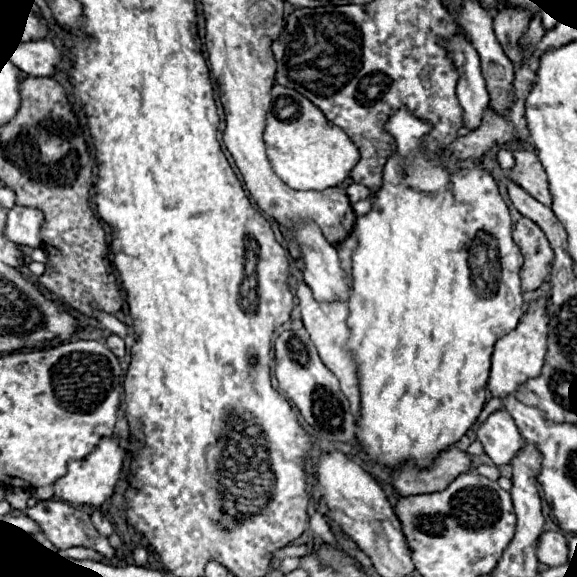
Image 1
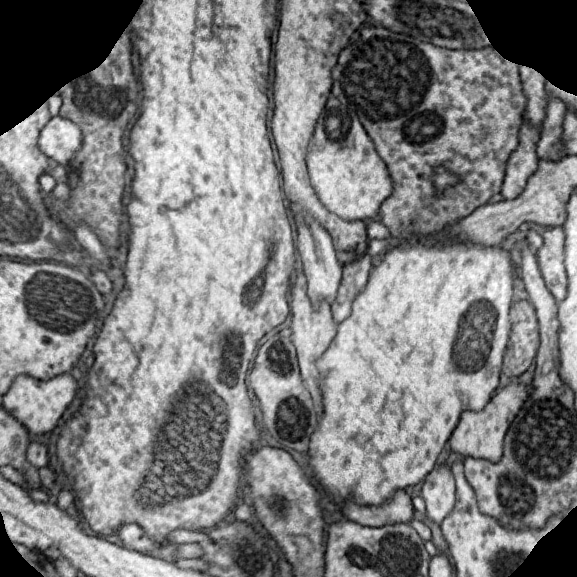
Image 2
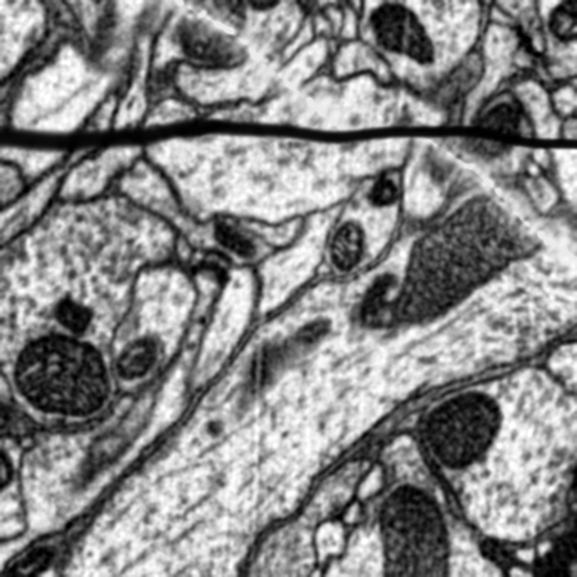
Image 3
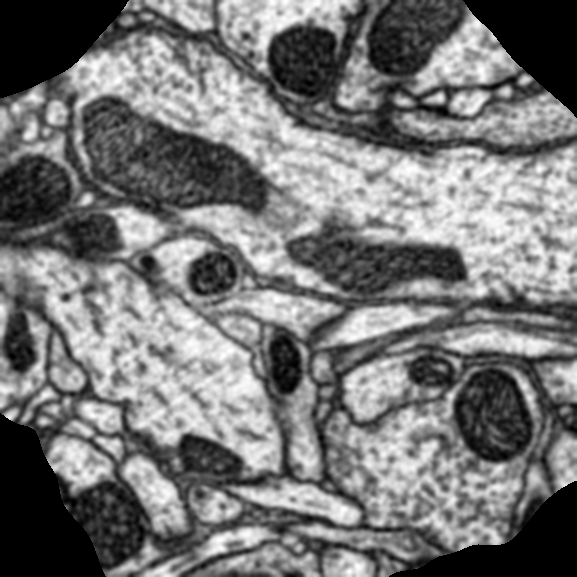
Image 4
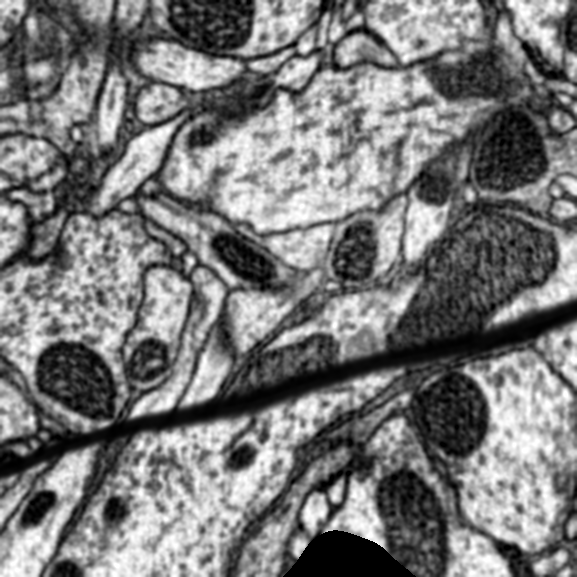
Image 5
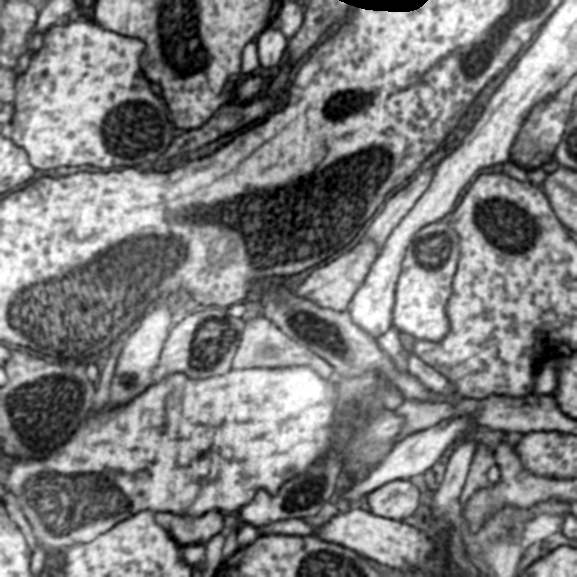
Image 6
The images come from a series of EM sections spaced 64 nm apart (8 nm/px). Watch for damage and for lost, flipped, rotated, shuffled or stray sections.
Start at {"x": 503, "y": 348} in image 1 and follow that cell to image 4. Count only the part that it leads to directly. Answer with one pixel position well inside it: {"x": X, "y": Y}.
{"x": 158, "y": 494}

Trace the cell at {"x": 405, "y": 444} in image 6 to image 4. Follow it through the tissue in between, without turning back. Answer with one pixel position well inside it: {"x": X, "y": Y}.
{"x": 284, "y": 492}

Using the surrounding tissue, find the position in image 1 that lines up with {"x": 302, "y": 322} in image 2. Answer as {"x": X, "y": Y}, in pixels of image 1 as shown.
{"x": 309, "y": 310}

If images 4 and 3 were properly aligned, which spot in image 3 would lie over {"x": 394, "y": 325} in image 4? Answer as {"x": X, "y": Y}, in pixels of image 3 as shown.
{"x": 202, "y": 352}

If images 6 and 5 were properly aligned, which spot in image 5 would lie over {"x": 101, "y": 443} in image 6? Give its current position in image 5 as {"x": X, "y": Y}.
{"x": 454, "y": 131}

